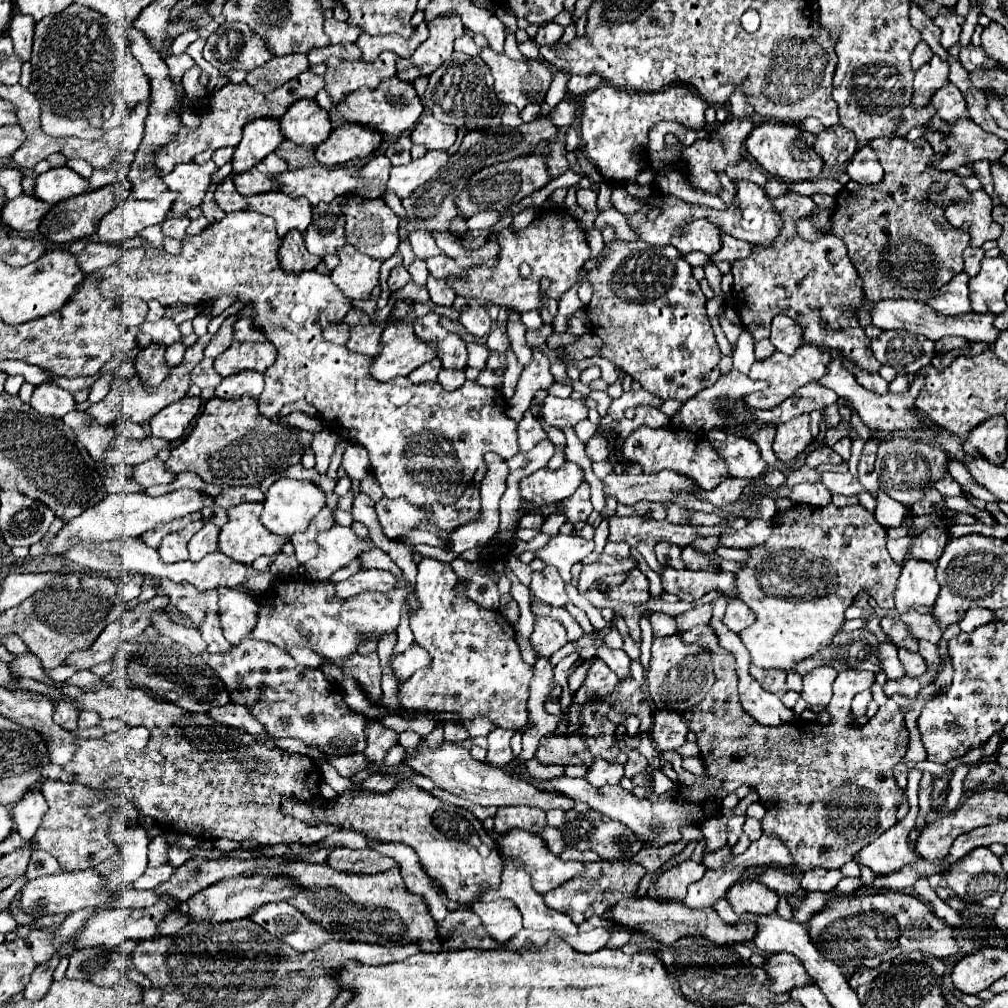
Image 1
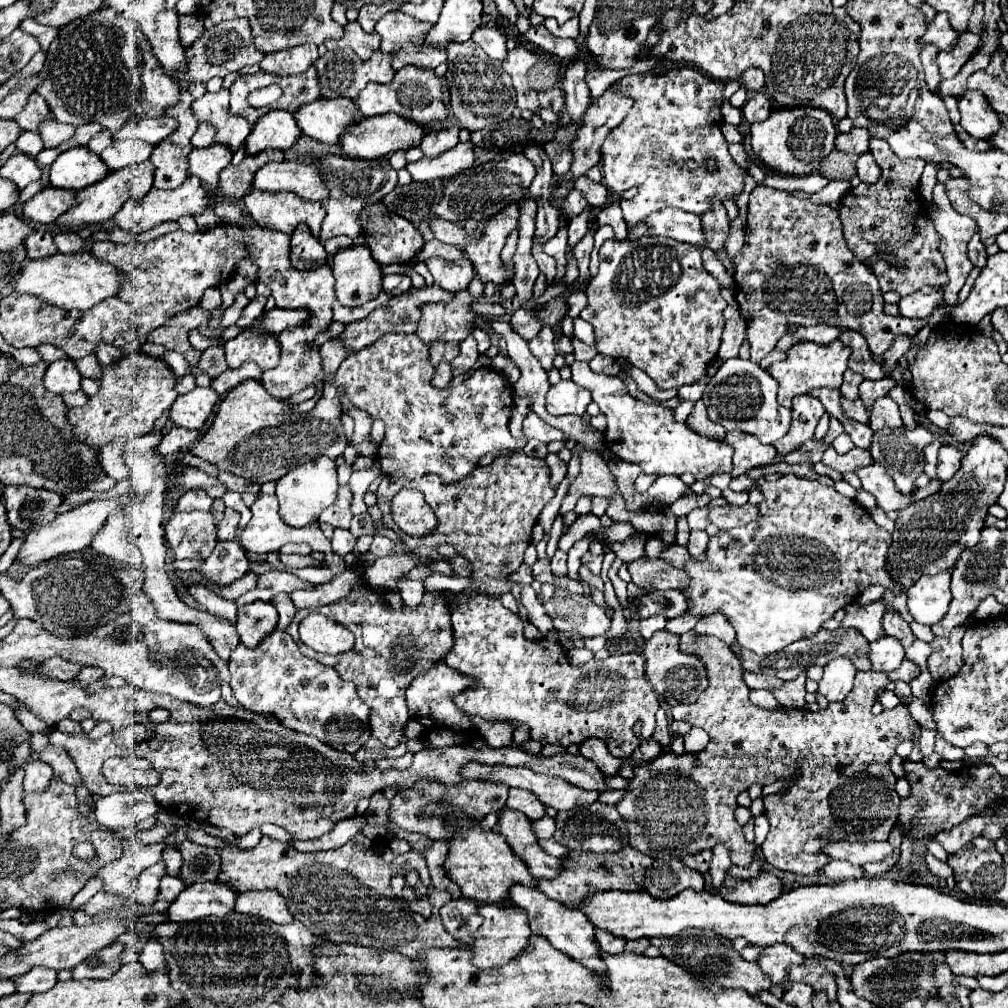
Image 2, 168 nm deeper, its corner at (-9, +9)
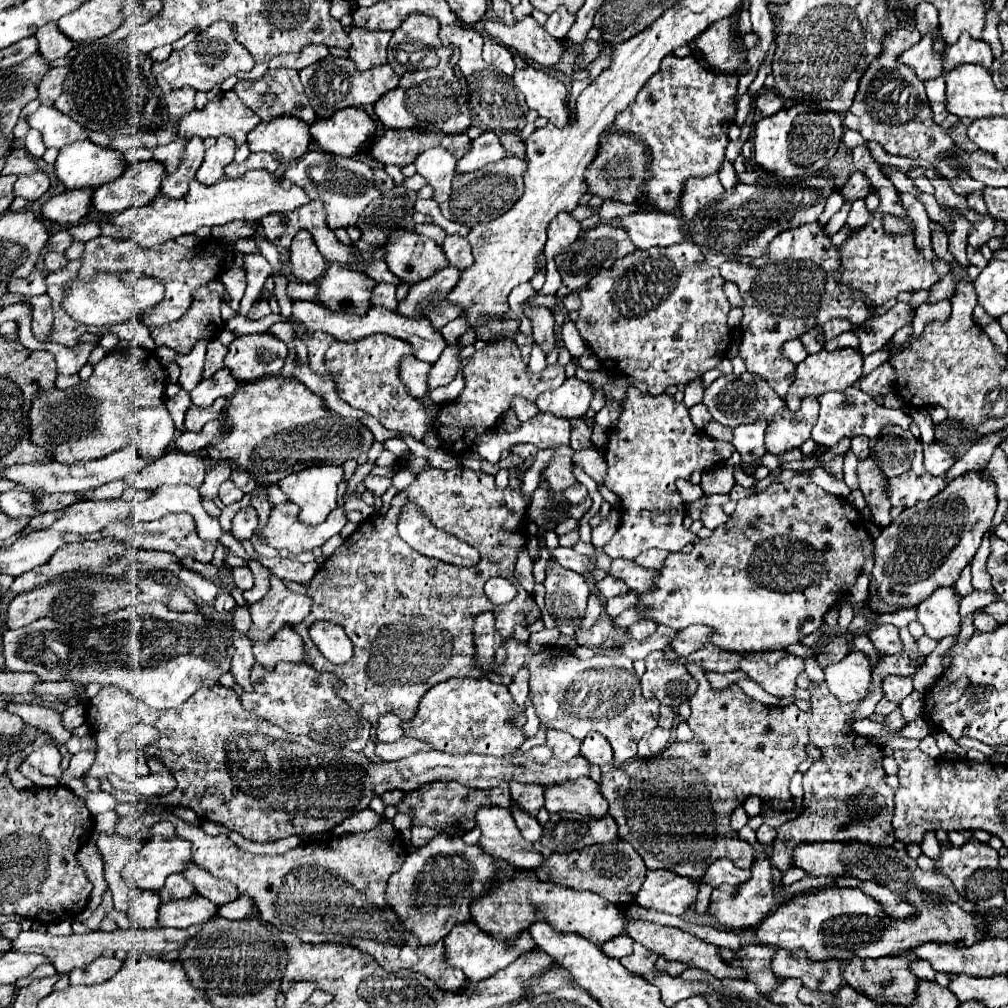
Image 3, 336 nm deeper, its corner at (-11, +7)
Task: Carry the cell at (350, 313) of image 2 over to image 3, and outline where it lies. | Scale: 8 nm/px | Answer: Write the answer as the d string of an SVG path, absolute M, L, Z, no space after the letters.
M292 278L290 284L288 284L288 296L292 300L302 298L302 300L312 300L312 302L320 304L320 300L316 300L316 292L318 292L318 284L314 284L314 282L304 284L304 282L298 282L296 278Z

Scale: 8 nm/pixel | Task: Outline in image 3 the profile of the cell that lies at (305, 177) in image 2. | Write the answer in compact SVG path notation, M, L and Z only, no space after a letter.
M260 170L246 172L238 180L222 178L218 184L212 184L212 186L204 186L198 180L192 180L188 194L182 196L180 200L172 200L164 194L158 194L148 206L130 208L116 214L112 224L120 228L124 240L132 240L142 248L152 248L166 240L174 240L180 234L194 234L198 226L212 228L232 220L256 222L266 214L288 212L310 202L308 194L300 186L294 184L290 188L284 188L282 182L284 182L284 176L276 176L274 172L260 172Z

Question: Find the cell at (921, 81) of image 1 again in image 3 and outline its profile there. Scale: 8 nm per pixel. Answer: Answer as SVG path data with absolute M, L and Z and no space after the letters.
M962 34L956 44L948 46L944 58L944 72L952 72L960 64L984 64L986 68L992 66L992 52L990 46L982 40L974 40L968 34Z

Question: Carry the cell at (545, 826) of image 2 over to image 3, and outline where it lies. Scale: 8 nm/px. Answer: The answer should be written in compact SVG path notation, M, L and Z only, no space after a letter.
M512 804L510 808L512 808L512 816L514 816L516 826L520 828L520 832L522 832L522 836L524 836L524 840L528 840L530 844L538 842L538 840L542 838L542 834L544 834L544 830L542 830L540 822L538 822L536 818L528 816L526 812L522 812L516 804Z

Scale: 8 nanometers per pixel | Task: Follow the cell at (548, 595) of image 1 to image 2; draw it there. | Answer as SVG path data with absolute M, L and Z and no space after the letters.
M556 550L554 558L552 558L552 572L554 574L566 574L566 552Z

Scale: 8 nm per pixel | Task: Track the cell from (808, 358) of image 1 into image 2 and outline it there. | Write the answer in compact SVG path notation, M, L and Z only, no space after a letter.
M840 340L830 344L814 344L800 342L788 350L788 358L770 366L770 376L778 382L778 404L784 408L792 408L792 398L798 394L806 394L812 388L840 388L842 374L848 368L848 358L852 350L844 346Z

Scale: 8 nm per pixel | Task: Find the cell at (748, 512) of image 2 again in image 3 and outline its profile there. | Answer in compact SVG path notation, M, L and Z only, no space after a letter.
M706 506L702 510L702 522L710 530L714 530L716 526L720 526L720 524L724 524L728 520L730 520L730 516L722 510L722 506Z

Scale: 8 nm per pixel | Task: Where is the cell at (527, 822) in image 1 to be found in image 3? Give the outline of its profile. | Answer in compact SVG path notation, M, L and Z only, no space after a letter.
M510 782L510 792L512 792L512 802L528 812L530 816L536 816L540 808L544 806L544 788L540 784L520 784L520 782Z

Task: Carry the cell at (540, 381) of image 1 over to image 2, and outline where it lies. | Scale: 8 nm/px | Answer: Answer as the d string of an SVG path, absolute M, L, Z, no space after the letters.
M542 326L542 330L540 330L532 340L528 340L528 344L530 344L532 354L540 360L542 368L544 368L544 370L550 370L550 368L552 368L552 360L554 360L554 356L558 354L552 328L550 328L550 326Z

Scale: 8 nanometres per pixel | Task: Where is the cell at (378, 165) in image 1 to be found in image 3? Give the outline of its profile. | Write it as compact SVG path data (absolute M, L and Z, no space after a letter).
M318 148L308 150L294 166L290 166L284 174L284 184L302 184L310 198L322 200L326 208L326 222L332 230L358 226L366 206L380 198L380 190L374 186L374 174L372 168L356 158L340 158L332 156L328 152L322 152Z

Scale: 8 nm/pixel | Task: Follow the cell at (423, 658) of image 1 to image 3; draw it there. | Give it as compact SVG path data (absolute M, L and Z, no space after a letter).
M452 678L432 686L422 696L416 716L408 724L402 724L402 728L404 736L428 742L444 754L478 752L506 756L516 752L526 740L522 730L508 726L508 720L518 712L520 708L514 704L508 686L488 678Z

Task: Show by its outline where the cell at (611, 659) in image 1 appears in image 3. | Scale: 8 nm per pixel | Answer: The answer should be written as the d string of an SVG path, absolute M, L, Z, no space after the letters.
M560 564L546 568L546 610L556 620L556 628L570 626L580 630L586 612L590 588L586 578L562 568Z

